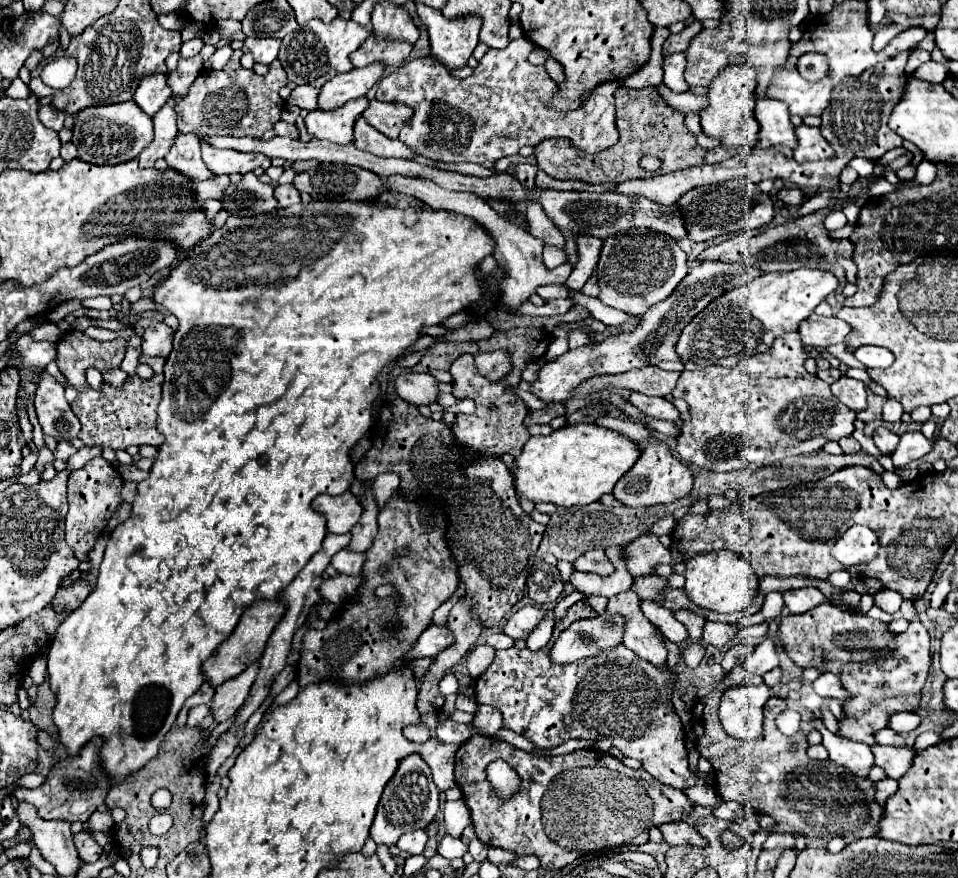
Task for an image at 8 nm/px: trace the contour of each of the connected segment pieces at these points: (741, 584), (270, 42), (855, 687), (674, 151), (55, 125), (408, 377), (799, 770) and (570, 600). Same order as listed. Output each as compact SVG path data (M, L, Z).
M730 550L702 552L702 554L688 558L684 576L686 576L684 590L688 598L696 606L712 610L712 612L722 612L722 614L740 612L750 604L750 600L758 592L758 578L752 572L750 564L740 554L734 554Z
M246 38L244 44L254 56L254 62L260 62L260 64L272 64L280 48L280 40L276 38Z
M920 620L910 622L908 630L898 634L888 644L888 654L878 654L874 662L850 662L842 668L840 682L850 692L842 708L842 720L838 720L838 736L876 744L874 734L888 728L888 718L896 712L916 712L922 698L922 686L930 672L930 636Z
M620 86L614 92L614 98L616 98L616 128L620 138L612 148L590 156L586 152L572 148L568 138L548 138L534 146L538 168L558 180L580 180L588 184L612 184L612 182L618 184L634 178L648 178L648 172L642 170L638 164L640 158L648 154L658 156L662 160L662 168L650 172L650 176L704 164L706 152L696 144L696 138L684 126L684 116L676 112L672 106L668 106L654 86L646 86L640 90Z
M42 106L38 110L38 116L40 116L44 126L48 126L48 128L52 128L56 132L60 132L64 128L64 112L60 112L54 106Z
M400 374L394 380L394 386L398 396L418 406L420 404L428 406L430 402L436 400L436 394L438 394L436 380L430 374Z
M720 686L714 688L704 698L698 698L692 708L696 748L700 756L710 760L722 800L734 800L744 808L776 818L780 832L804 832L808 844L826 844L836 836L842 836L846 842L876 836L882 810L874 802L872 782L856 778L850 772L830 770L828 762L810 760L806 756L806 734L784 736L776 728L774 720L786 706L780 698L766 702L764 730L756 740L732 740L724 728L720 728L718 720L722 692L724 690Z
M572 592L572 594L568 594L568 596L564 596L556 606L554 606L554 612L556 612L556 620L560 620L564 614L566 614L566 610L574 604L574 602L578 602L580 598L584 598L580 592Z

